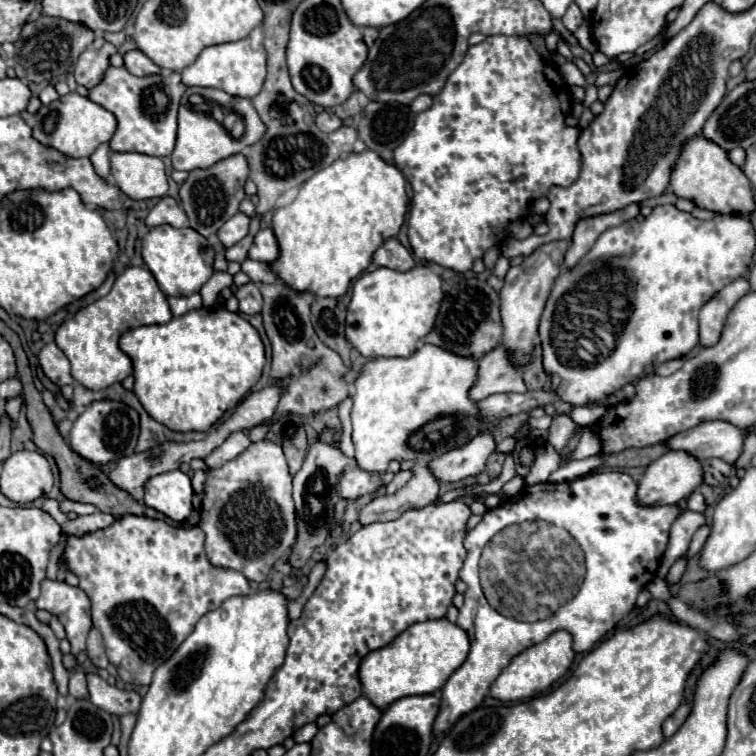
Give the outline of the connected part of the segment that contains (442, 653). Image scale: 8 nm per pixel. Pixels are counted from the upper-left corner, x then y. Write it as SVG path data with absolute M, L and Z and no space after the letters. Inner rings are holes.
M446 617L414 623L402 635L398 635L394 643L376 649L364 657L358 671L362 691L380 709L386 709L396 699L408 695L436 693L442 689L446 679L464 663L468 651L470 651L468 633L456 623L450 623Z

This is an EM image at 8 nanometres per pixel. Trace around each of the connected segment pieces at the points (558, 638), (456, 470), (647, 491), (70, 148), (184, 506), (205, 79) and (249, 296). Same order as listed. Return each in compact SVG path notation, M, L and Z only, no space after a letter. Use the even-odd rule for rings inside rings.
M564 629L554 631L546 641L528 647L528 651L522 651L512 663L498 675L498 681L492 683L490 695L500 701L520 701L534 697L546 689L550 689L572 665L574 661L574 649L572 649L572 635Z
M476 435L468 447L460 447L460 451L448 451L448 455L430 461L428 469L440 483L458 483L478 475L494 449L496 443L492 435Z
M668 451L660 459L648 465L642 479L638 481L636 503L642 507L658 507L658 505L676 505L686 499L698 485L702 483L702 465L696 457L684 451Z
M68 93L58 101L52 101L50 105L42 105L34 119L36 121L32 127L32 137L38 143L52 147L72 159L90 157L96 147L100 143L108 143L116 131L116 117L104 107L92 103L88 97L80 97L78 93Z
M180 469L160 473L144 483L144 503L172 521L184 521L192 511L190 477Z
M240 39L234 43L222 43L222 45L206 47L198 55L198 59L182 71L184 85L216 87L216 89L222 89L230 95L246 97L246 99L252 99L260 93L264 77L266 77L266 51L262 45L252 47L250 39Z
M250 281L242 287L238 287L238 291L234 293L238 303L240 303L240 313L244 315L256 315L262 309L262 295L260 289Z

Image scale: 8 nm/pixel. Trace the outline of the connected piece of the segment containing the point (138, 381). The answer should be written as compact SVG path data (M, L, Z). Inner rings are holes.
M202 307L164 325L144 325L120 337L120 349L134 365L134 393L148 415L172 431L208 431L228 409L234 409L258 383L264 369L264 345L258 331L226 307Z

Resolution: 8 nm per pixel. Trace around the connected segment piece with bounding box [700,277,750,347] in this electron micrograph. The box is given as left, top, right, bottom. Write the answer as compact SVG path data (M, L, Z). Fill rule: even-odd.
M740 277L726 285L712 301L708 301L700 311L700 345L712 347L720 341L728 313L732 307L750 291L750 283Z

